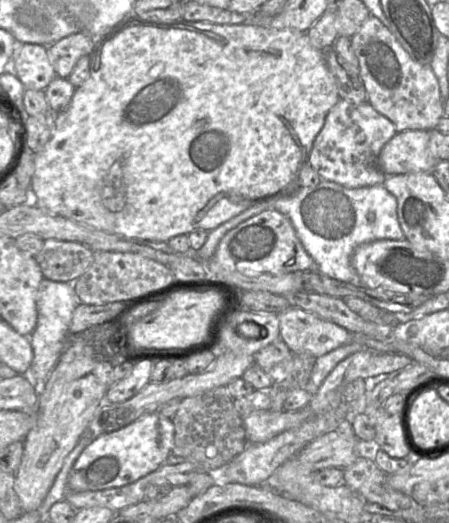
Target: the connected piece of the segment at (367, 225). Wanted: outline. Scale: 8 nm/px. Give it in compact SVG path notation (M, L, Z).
M321 179L314 187L302 187L292 196L260 202L219 225L208 232L205 244L193 251L195 256L200 260L212 258L219 242L230 229L268 209L280 212L291 221L300 242L320 273L356 287L361 287L361 281L351 264L355 249L377 240L405 238L398 220L397 199L383 185L347 188Z

